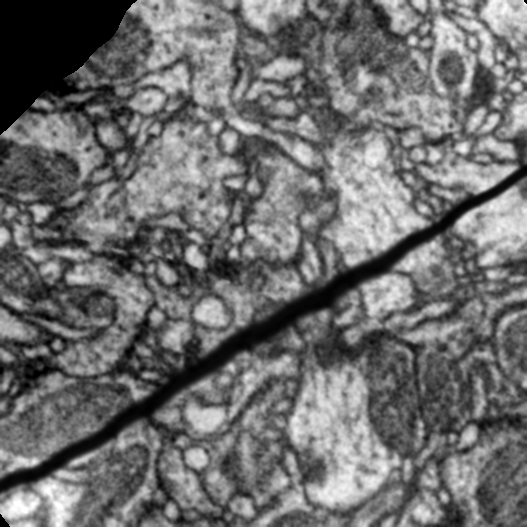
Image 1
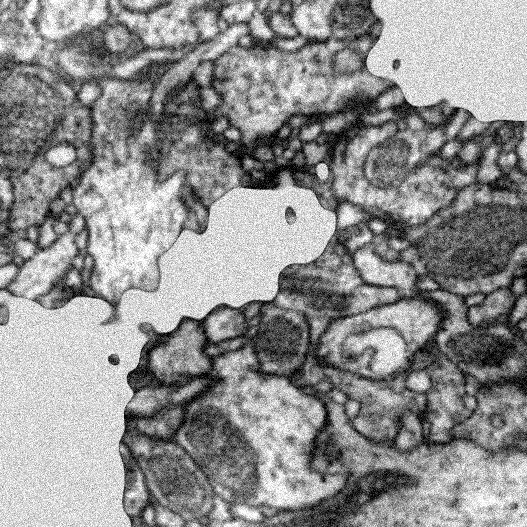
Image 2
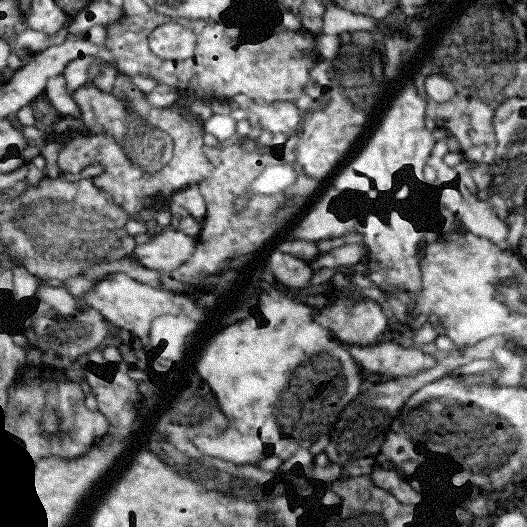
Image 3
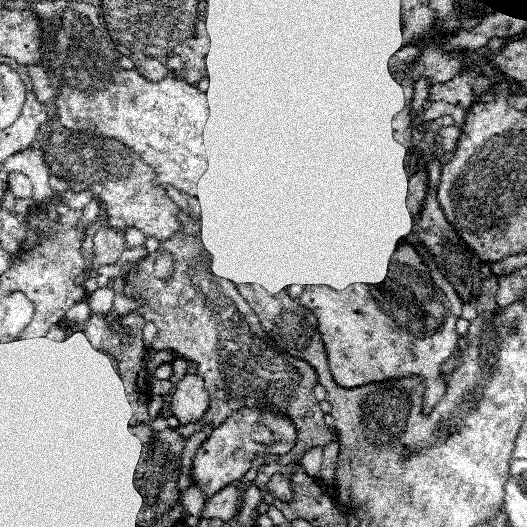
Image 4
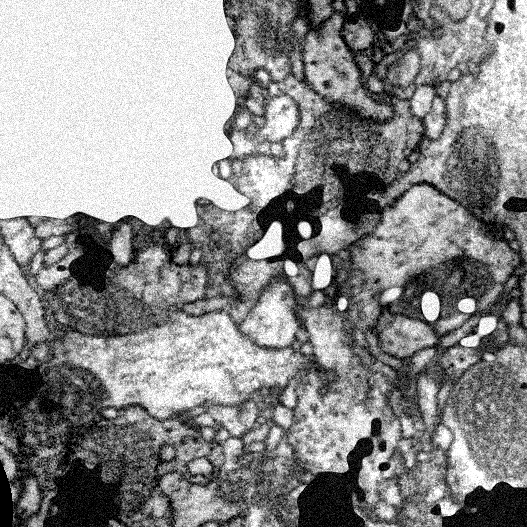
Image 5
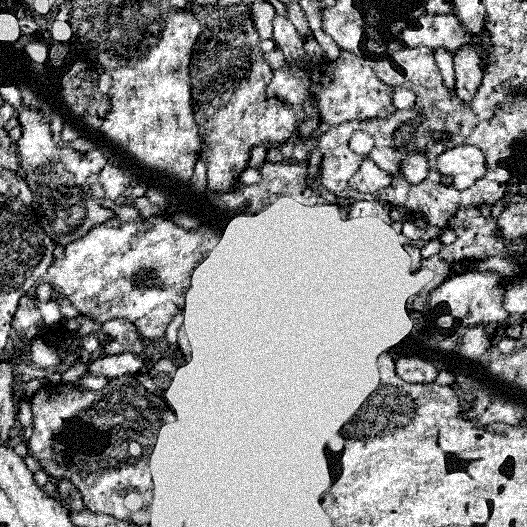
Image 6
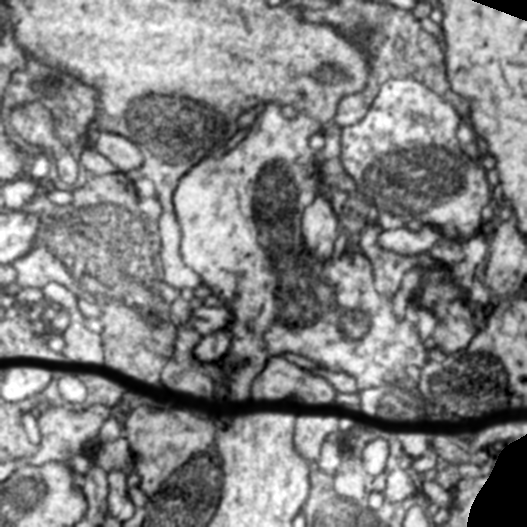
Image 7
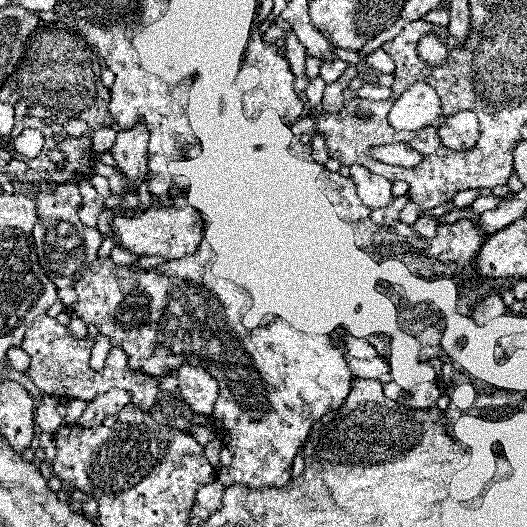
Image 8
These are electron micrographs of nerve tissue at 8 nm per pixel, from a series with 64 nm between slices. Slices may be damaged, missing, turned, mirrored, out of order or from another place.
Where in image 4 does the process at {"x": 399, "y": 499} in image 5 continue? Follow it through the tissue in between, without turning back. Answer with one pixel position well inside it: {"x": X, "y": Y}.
{"x": 421, "y": 90}

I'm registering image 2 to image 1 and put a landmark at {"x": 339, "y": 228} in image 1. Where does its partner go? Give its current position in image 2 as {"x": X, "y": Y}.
{"x": 167, "y": 228}

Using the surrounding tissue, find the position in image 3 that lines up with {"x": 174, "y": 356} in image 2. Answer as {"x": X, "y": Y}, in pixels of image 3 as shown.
{"x": 353, "y": 308}

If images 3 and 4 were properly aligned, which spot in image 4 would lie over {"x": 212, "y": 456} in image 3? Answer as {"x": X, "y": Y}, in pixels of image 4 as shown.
{"x": 433, "y": 411}

